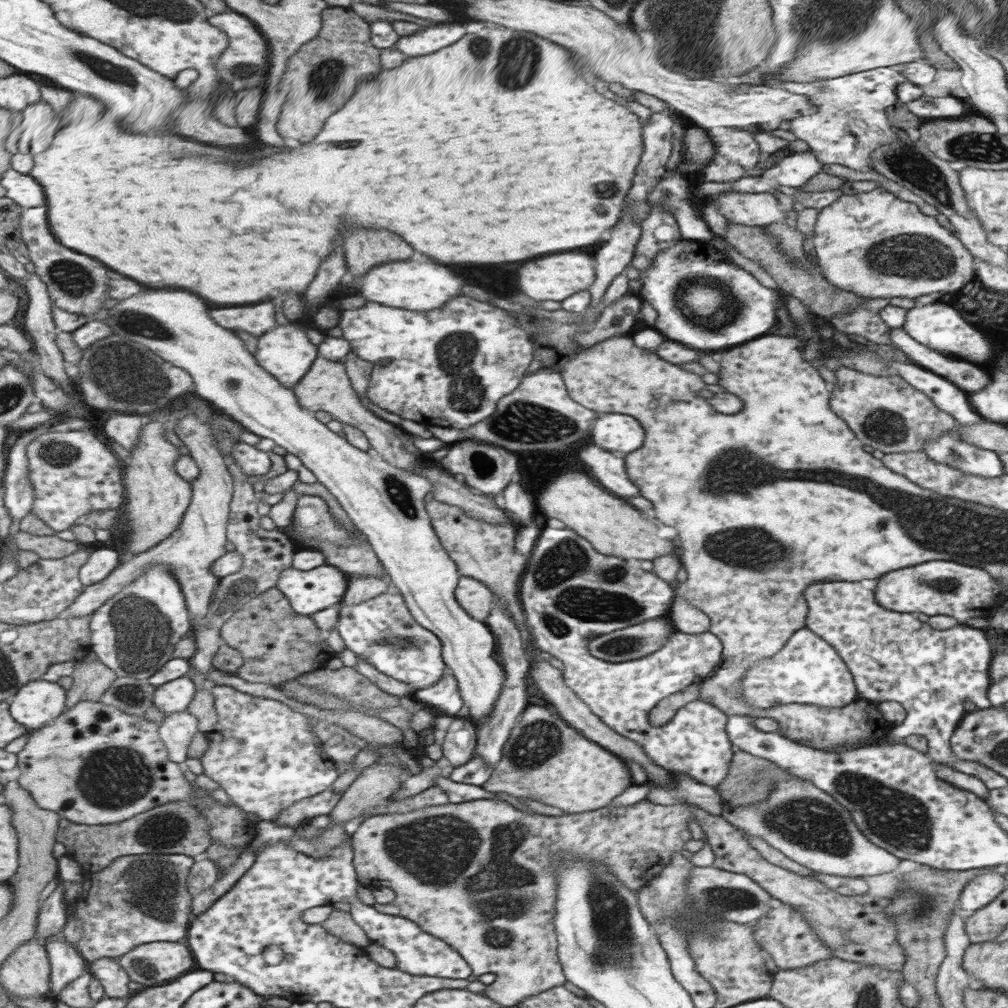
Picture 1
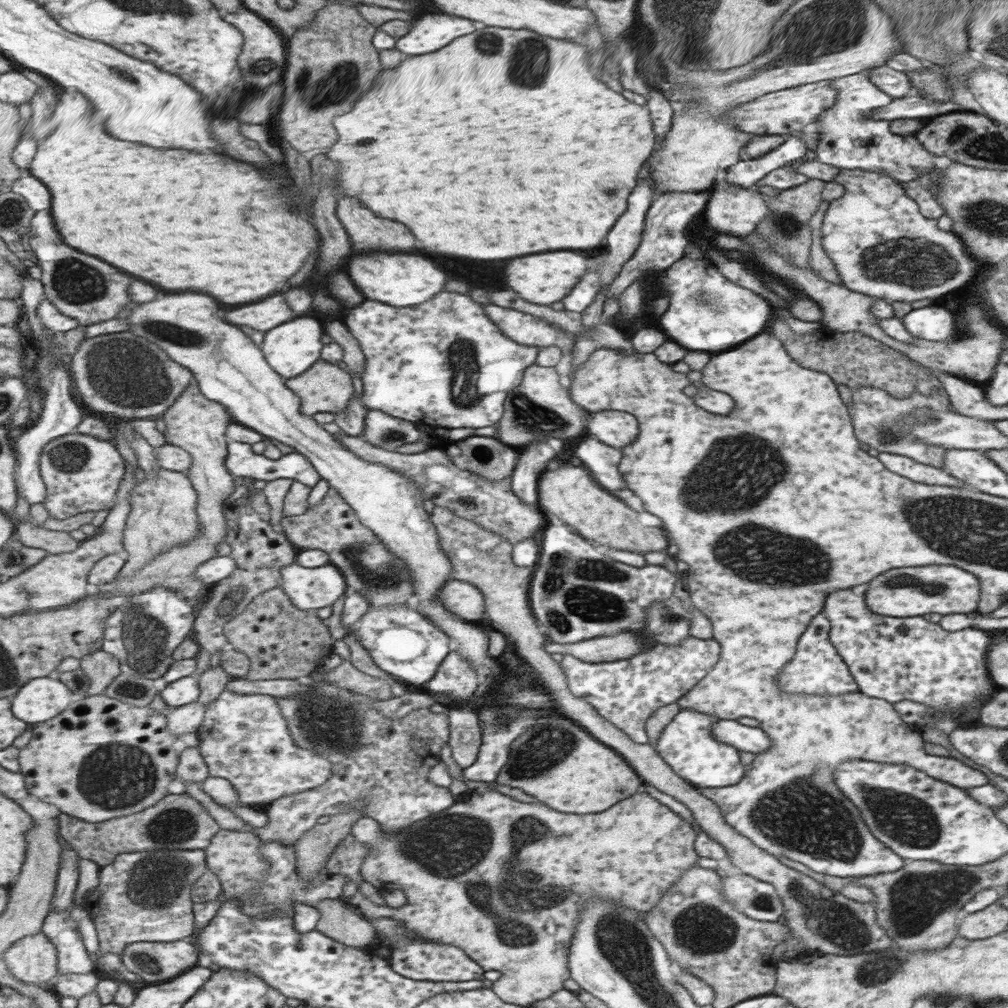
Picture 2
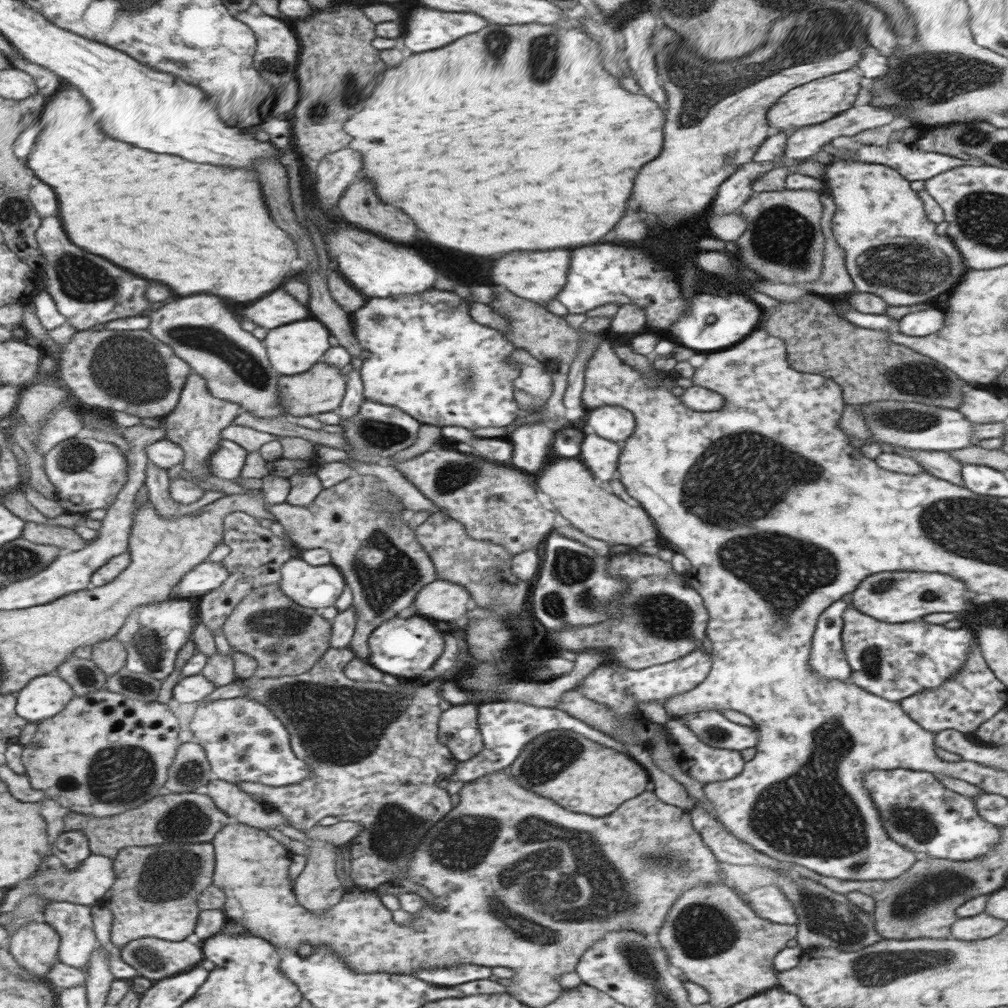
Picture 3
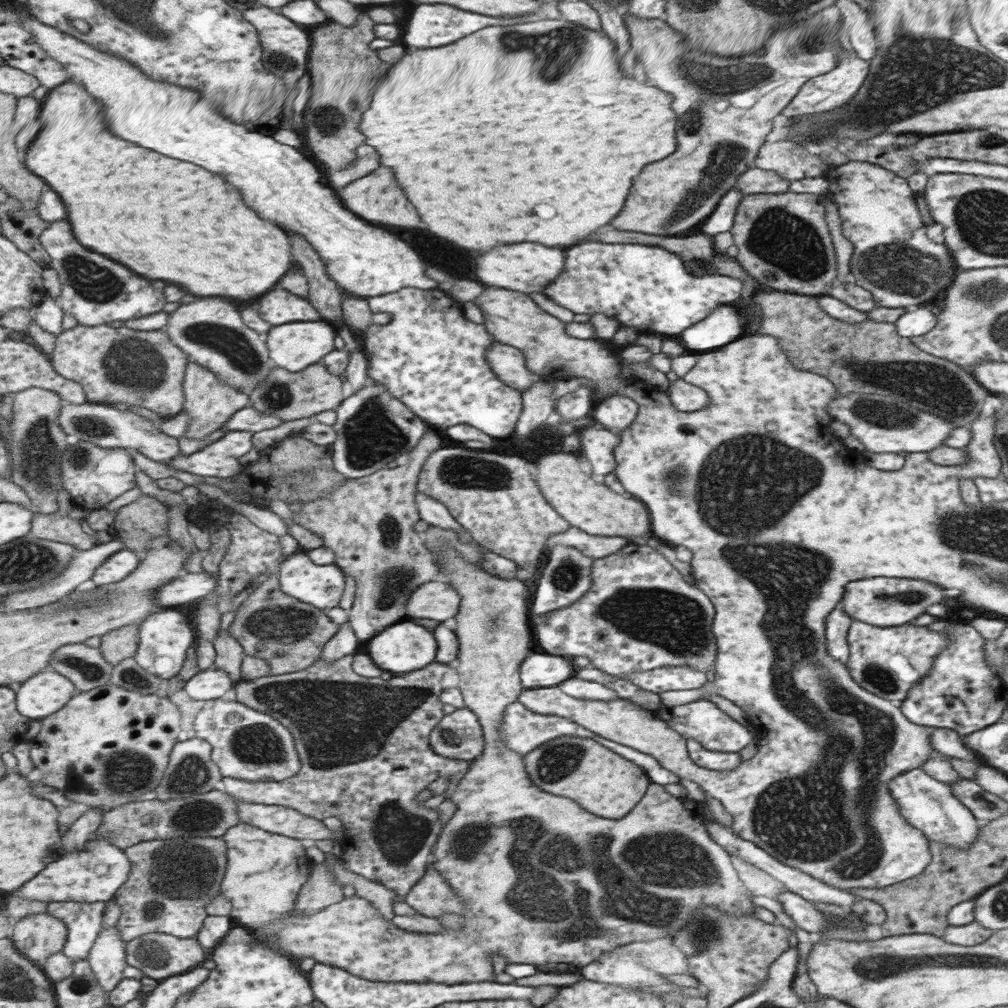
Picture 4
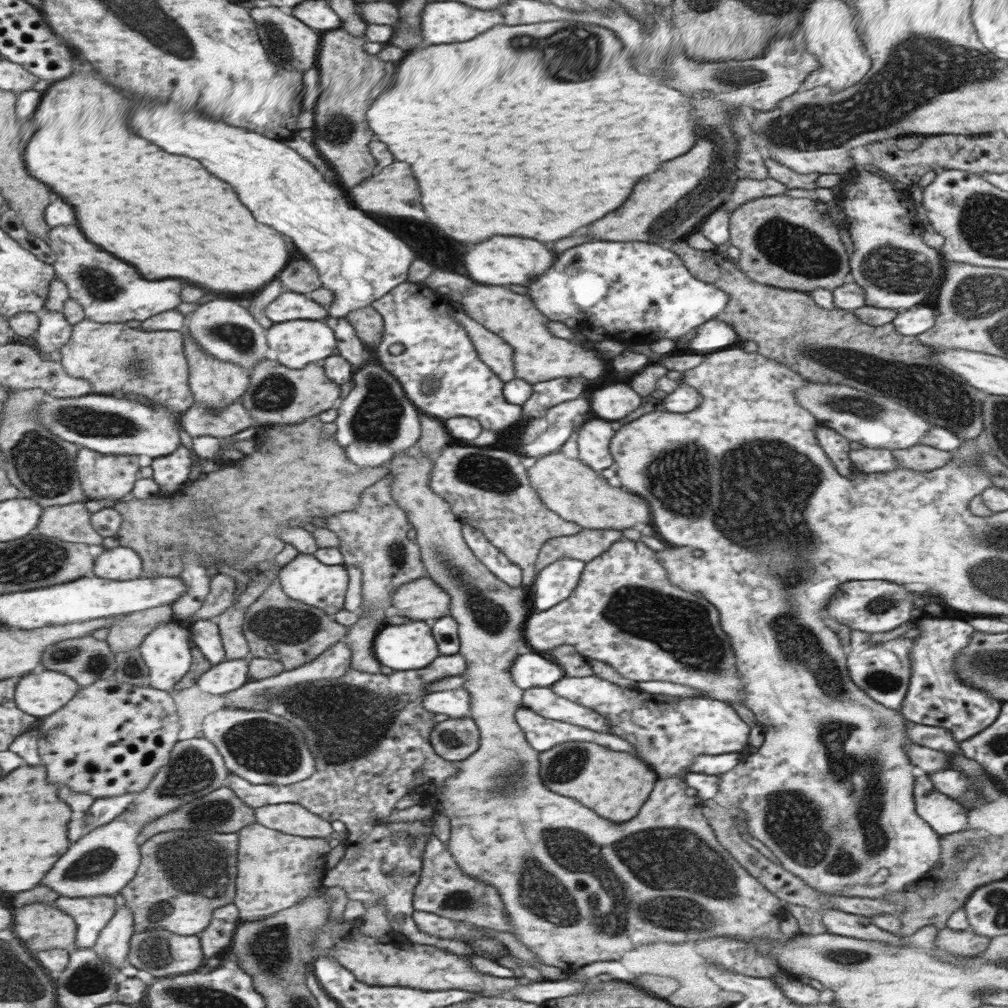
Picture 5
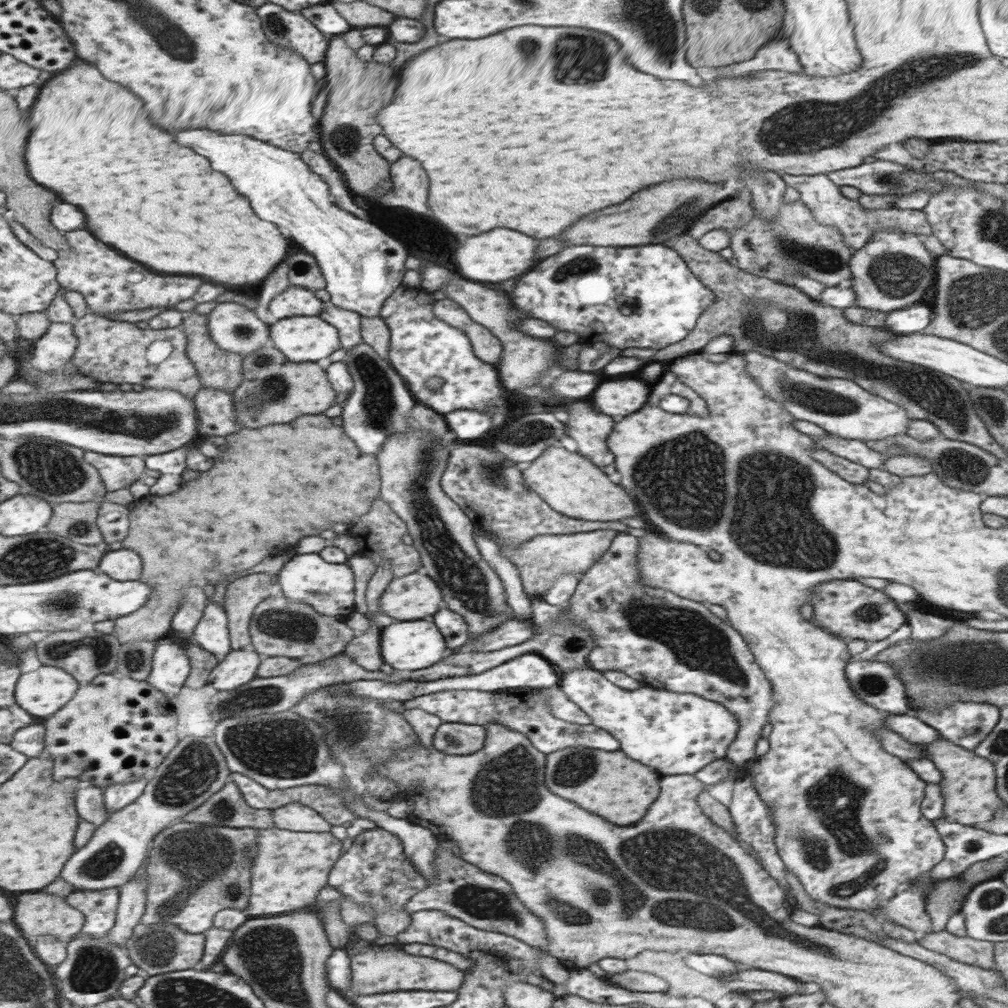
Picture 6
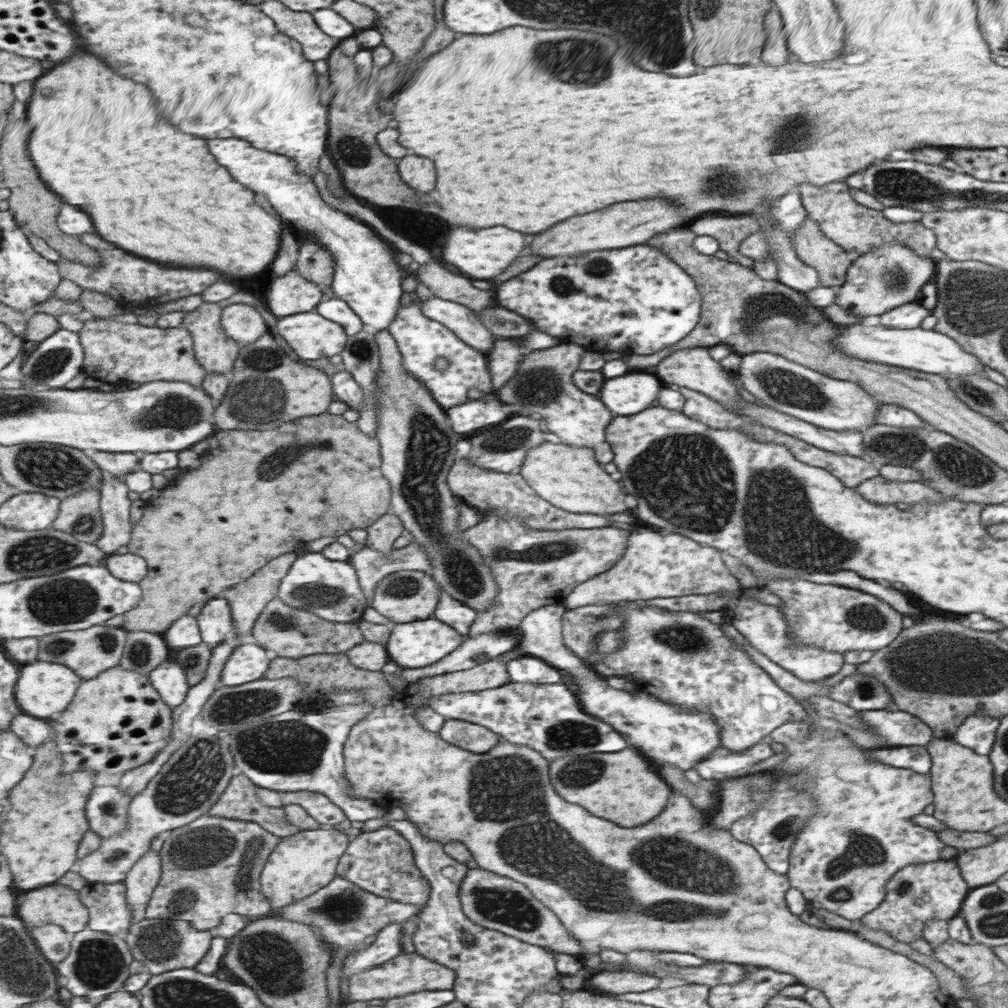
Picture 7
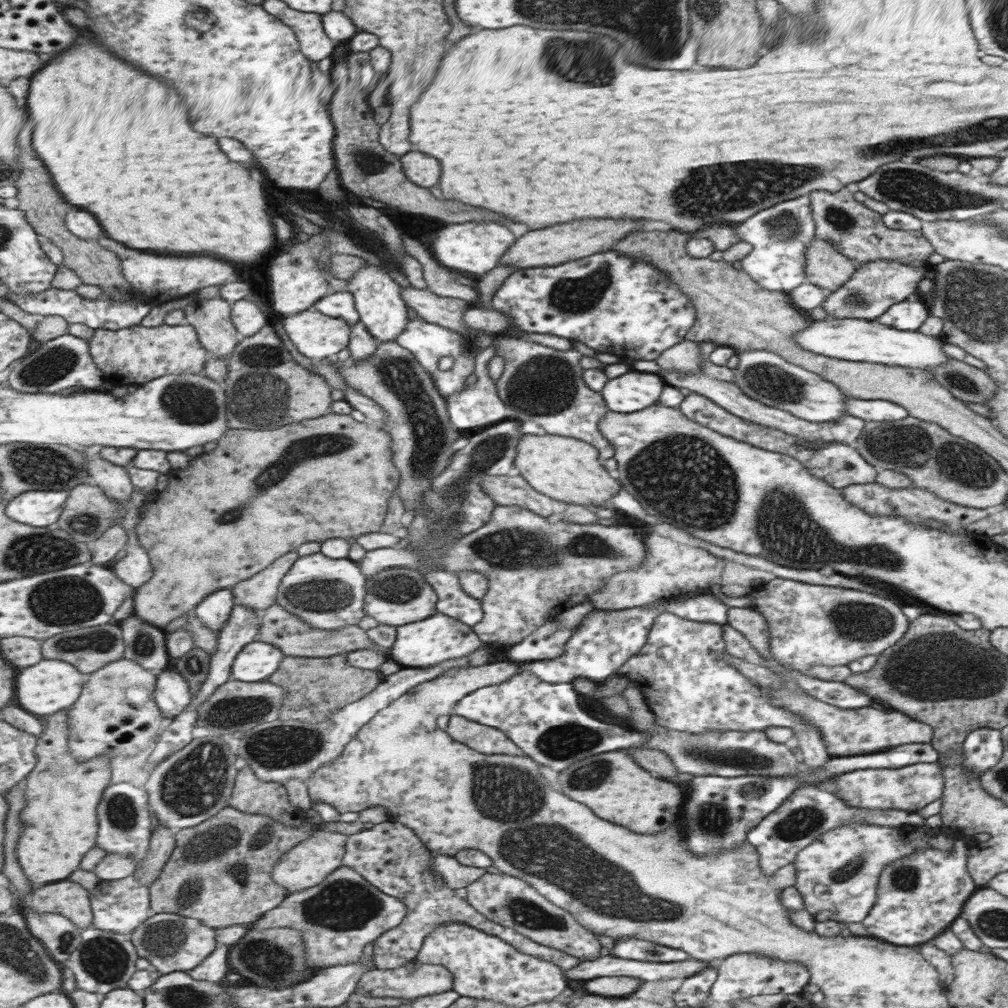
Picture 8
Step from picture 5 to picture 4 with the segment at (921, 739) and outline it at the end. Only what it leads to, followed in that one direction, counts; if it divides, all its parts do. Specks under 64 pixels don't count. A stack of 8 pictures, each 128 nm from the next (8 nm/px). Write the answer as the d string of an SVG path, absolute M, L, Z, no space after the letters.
M931 728L929 744L932 746L932 750L941 752L948 758L980 762L979 757L976 757L976 754L965 746L963 737L949 728Z

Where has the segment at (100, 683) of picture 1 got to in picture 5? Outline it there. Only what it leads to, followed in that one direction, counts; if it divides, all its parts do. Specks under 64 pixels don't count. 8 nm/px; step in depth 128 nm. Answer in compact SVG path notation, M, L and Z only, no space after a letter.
M172 605L157 606L125 615L125 618L119 618L110 628L106 640L115 655L119 652L129 652L140 647L161 624L173 620L173 617Z

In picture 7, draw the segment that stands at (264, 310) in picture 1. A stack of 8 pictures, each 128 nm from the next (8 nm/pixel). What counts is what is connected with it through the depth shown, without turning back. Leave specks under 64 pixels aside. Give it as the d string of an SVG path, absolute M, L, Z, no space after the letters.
M296 268L269 286L268 308L278 319L316 311L325 300L324 289L319 284L308 282L296 272Z

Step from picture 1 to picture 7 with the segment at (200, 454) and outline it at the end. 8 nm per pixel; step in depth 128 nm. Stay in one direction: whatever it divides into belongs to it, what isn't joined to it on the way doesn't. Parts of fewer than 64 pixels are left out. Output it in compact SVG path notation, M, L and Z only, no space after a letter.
M204 303L185 315L183 326L191 332L197 360L205 370L230 376L242 346L226 336L221 324L223 310L218 303Z

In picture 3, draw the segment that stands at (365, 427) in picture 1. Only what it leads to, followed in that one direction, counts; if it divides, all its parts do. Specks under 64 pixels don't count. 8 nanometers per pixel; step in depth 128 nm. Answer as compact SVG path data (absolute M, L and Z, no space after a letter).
M324 360L319 361L311 370L279 378L279 392L285 394L282 398L282 408L285 414L294 420L299 416L311 416L340 409L348 390L348 377L341 374L339 367L334 367Z

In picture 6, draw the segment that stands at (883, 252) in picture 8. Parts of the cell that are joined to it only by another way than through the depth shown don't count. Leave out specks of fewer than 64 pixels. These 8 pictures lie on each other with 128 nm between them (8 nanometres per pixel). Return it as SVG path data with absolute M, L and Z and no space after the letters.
M781 174L781 180L787 187L794 188L800 193L798 198L811 211L813 218L823 225L833 226L841 233L841 241L845 246L859 249L865 245L869 237L873 236L879 229L895 229L895 231L909 231L913 234L921 234L927 238L931 234L931 228L926 221L922 210L903 210L889 208L887 210L865 210L857 201L845 198L840 194L840 187L833 184L824 174L813 176L793 176Z

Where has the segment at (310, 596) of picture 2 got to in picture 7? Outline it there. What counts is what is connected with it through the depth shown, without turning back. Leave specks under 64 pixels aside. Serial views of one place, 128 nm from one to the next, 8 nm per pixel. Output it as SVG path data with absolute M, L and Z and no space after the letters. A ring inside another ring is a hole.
M313 552L306 553L298 558L297 561L293 563L289 572L283 578L280 584L278 596L287 603L287 596L295 590L295 586L303 588L305 584L319 584L319 586L327 586L327 588L339 588L343 592L343 602L341 602L341 620L337 622L344 623L356 623L361 620L361 616L349 616L349 614L355 614L355 612L349 612L349 600L355 604L359 600L359 612L363 610L365 606L365 596L361 592L360 582L357 579L355 568L349 562L341 562L335 560L328 560L322 553ZM355 598L355 600L353 600Z

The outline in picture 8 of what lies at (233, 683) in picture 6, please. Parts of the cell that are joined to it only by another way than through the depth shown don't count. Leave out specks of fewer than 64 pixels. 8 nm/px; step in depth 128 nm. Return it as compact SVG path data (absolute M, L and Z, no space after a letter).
M255 640L243 647L233 663L235 681L261 682L277 672L285 656L284 651L272 643Z

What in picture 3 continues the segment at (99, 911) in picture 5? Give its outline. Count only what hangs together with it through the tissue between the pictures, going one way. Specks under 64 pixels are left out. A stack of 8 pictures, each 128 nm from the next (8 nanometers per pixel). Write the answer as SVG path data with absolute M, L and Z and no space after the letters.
M57 900L47 906L42 917L61 934L61 962L84 971L99 944L93 930L91 907Z

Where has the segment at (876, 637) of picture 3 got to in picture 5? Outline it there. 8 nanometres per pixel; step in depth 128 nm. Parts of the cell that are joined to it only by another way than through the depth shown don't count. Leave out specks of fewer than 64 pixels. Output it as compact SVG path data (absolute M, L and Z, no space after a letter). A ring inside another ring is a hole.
M853 629L850 631L851 640L848 640L846 648L849 678L873 701L891 709L900 710L911 680L912 663L909 652L913 647L913 638L896 637L877 643L873 642L872 634L867 633L865 636L863 631L857 632ZM861 636L865 638L865 642L857 644L855 638L861 638Z

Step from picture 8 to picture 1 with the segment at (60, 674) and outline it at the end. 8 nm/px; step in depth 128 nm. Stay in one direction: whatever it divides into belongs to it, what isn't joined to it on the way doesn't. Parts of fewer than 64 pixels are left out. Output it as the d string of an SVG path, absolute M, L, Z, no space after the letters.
M41 678L17 689L10 700L13 718L34 730L44 728L68 708L69 692L57 682Z

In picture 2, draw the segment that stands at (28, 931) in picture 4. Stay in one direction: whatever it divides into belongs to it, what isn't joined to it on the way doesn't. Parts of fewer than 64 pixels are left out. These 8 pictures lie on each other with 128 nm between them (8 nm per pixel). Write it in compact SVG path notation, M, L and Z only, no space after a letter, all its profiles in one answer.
M45 932L15 941L7 949L4 960L15 978L34 988L52 989L60 974L57 946Z

